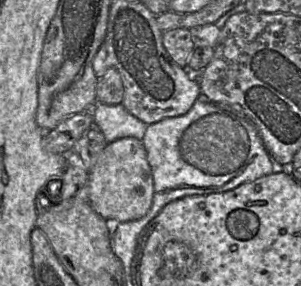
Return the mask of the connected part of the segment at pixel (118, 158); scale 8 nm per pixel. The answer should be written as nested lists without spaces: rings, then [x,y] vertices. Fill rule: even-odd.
[[[125,137],[108,143],[88,174],[88,202],[106,221],[120,223],[137,220],[151,208],[154,195],[153,175],[142,140]]]

